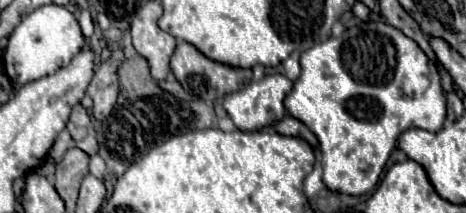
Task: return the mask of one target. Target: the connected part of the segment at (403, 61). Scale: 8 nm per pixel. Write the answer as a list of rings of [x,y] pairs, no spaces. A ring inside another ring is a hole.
[[[368,19],[358,27],[346,29],[340,37],[330,37],[324,43],[306,49],[300,55],[300,67],[302,73],[286,95],[284,107],[292,117],[300,119],[312,133],[316,133],[322,145],[322,179],[330,191],[346,195],[364,195],[372,191],[402,131],[413,127],[438,131],[443,127],[446,97],[442,93],[436,65],[428,61],[416,41],[384,21]]]

